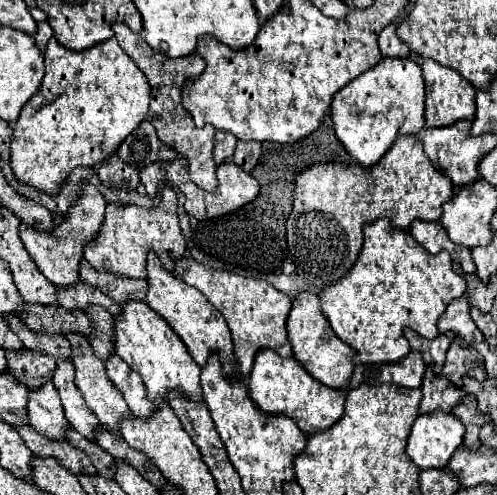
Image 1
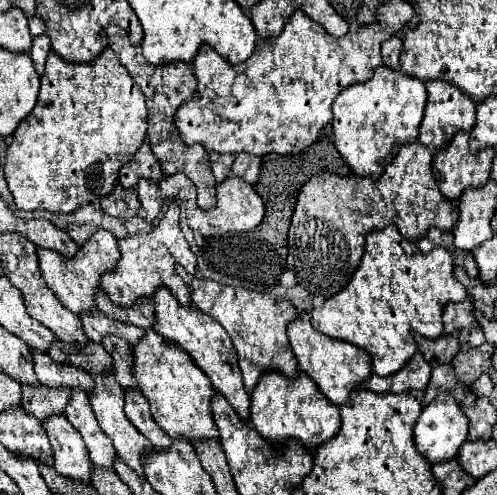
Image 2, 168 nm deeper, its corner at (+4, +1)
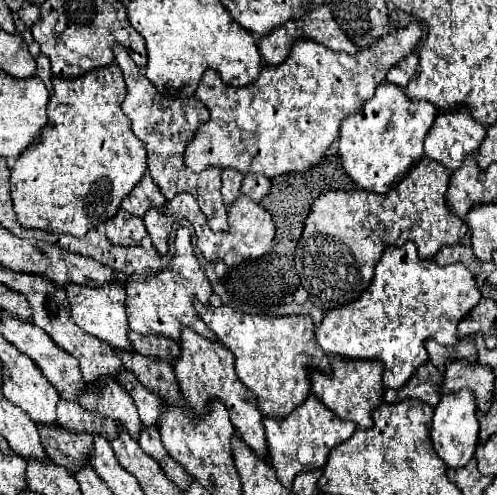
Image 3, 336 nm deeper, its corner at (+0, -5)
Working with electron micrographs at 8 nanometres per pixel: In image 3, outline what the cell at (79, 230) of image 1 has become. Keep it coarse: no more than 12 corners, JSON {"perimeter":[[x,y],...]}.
{"perimeter":[[65,286],[71,316],[87,334],[133,350],[125,286]]}

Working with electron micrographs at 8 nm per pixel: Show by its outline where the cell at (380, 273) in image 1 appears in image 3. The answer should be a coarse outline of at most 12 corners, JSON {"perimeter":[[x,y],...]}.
{"perimeter":[[387,246],[369,288],[315,328],[329,356],[379,360],[385,388],[457,342],[471,272]]}

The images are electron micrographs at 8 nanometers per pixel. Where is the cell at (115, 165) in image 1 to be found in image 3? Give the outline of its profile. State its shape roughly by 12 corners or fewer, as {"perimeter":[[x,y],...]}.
{"perimeter":[[123,208],[105,224],[107,238],[135,246],[147,234],[143,220]]}

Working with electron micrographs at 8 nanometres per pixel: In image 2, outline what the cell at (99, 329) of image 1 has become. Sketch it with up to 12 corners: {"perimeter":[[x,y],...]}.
{"perimeter":[[117,336],[103,348],[113,356],[113,374],[123,390],[137,388],[131,348]]}

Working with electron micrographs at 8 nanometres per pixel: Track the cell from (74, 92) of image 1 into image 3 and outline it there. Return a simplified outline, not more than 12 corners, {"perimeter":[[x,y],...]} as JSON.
{"perimeter":[[117,64],[55,76],[11,168],[23,228],[81,236],[147,170]]}

